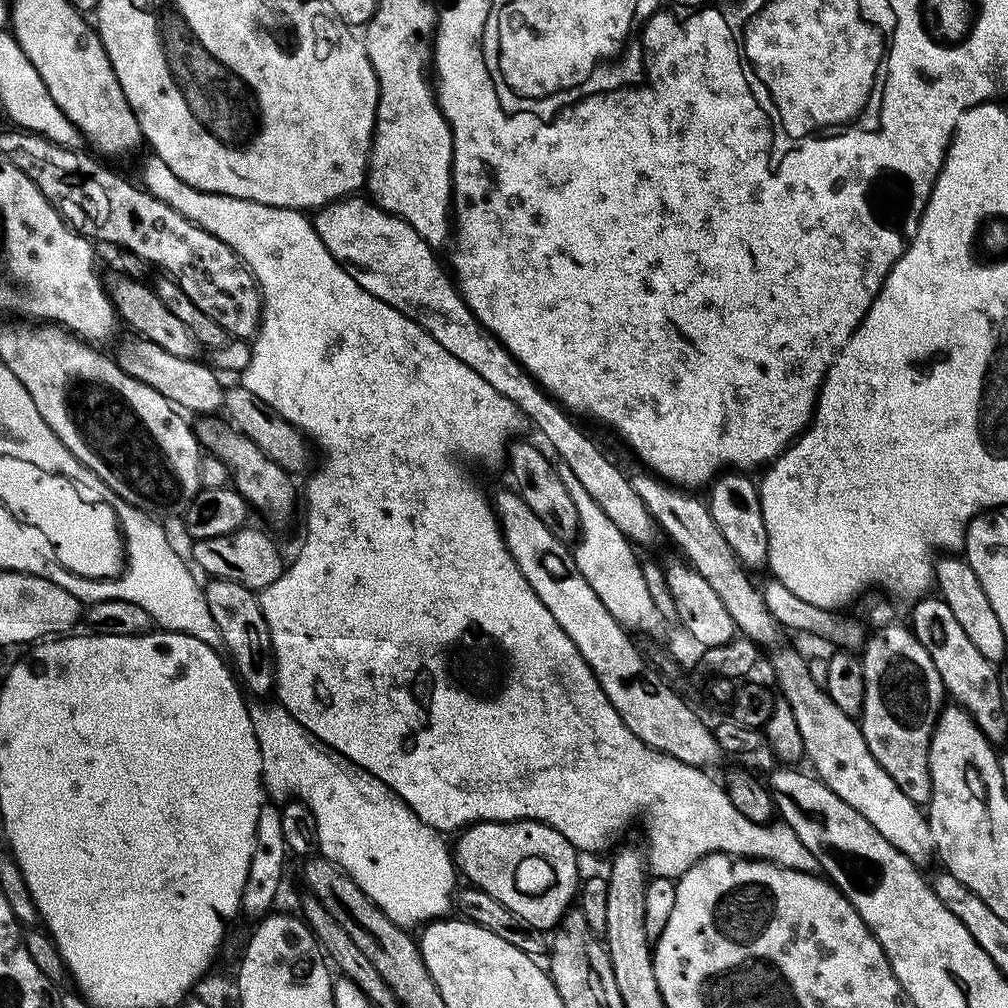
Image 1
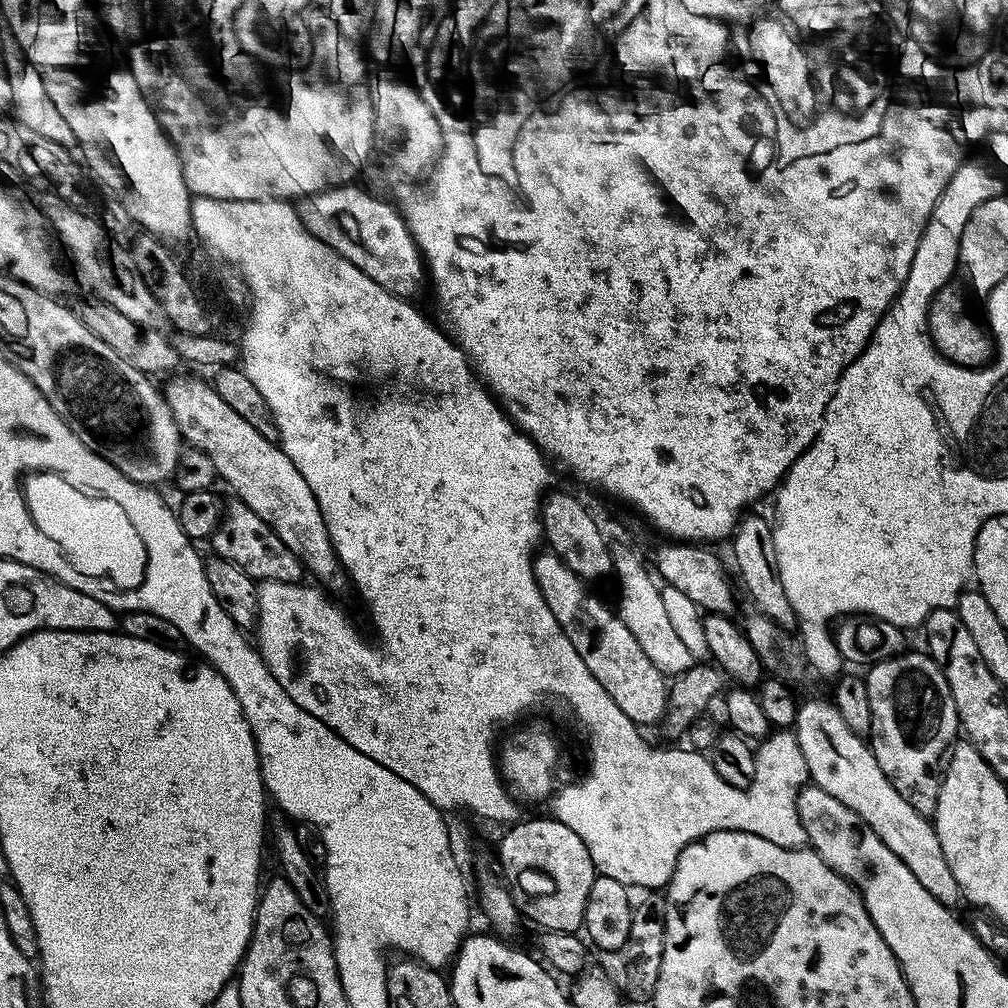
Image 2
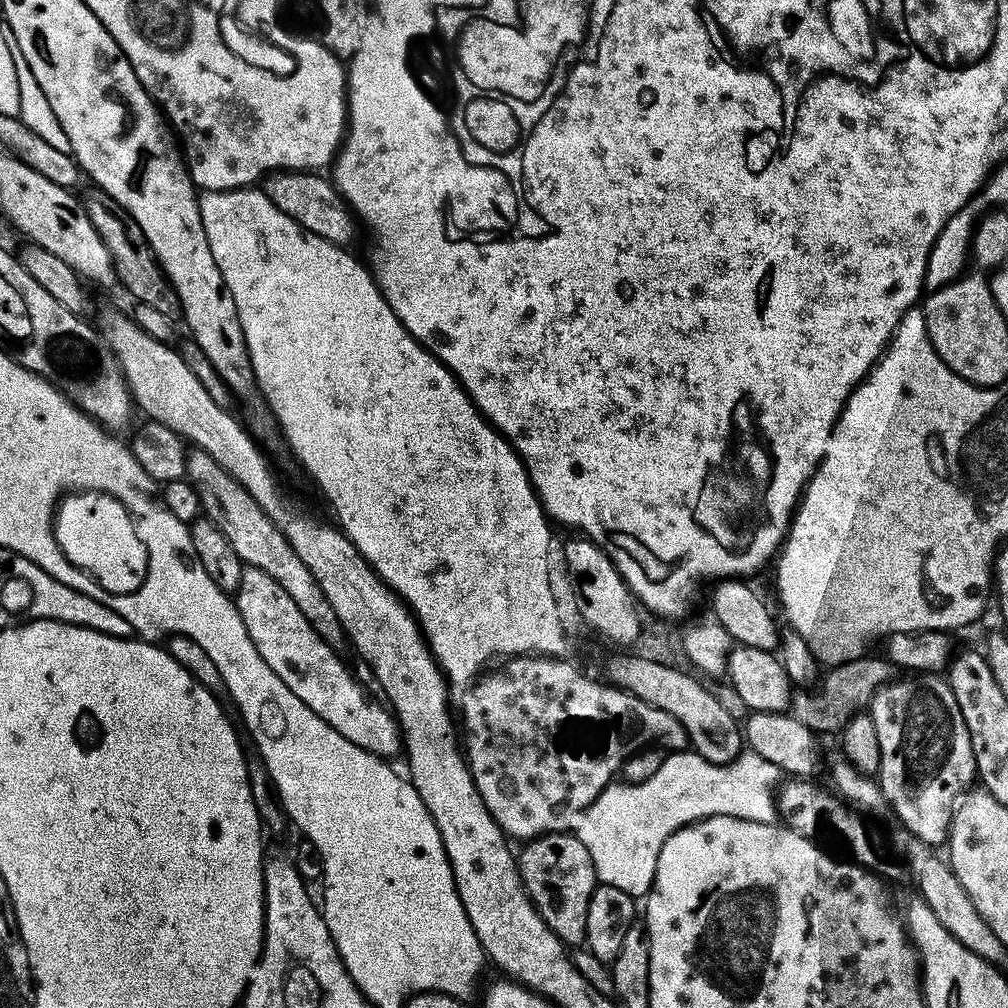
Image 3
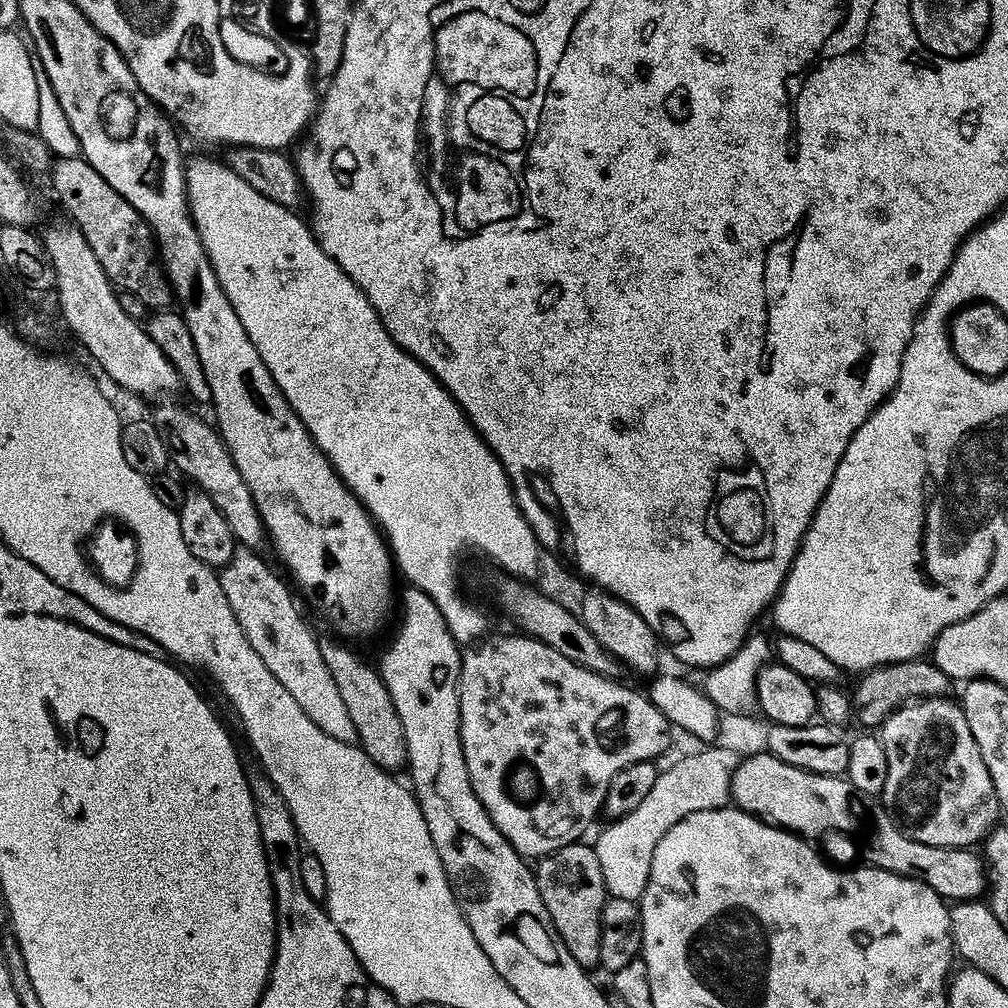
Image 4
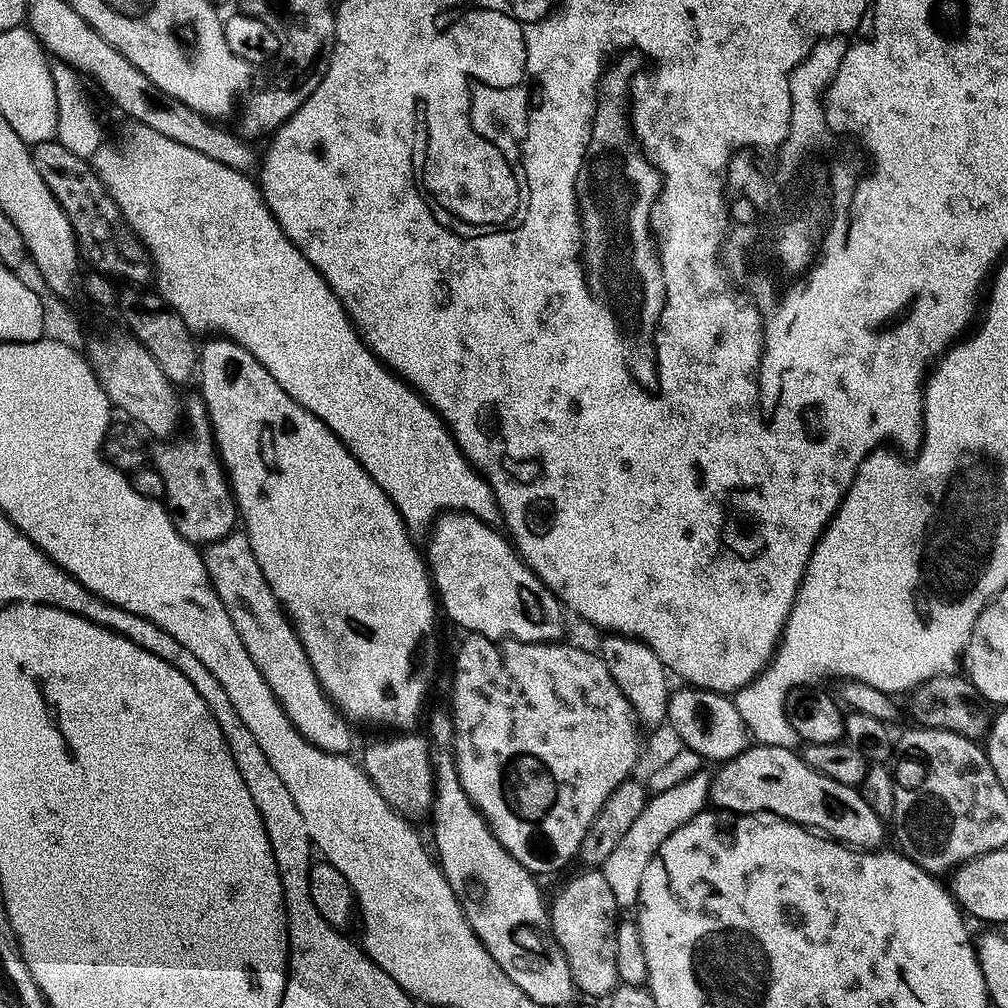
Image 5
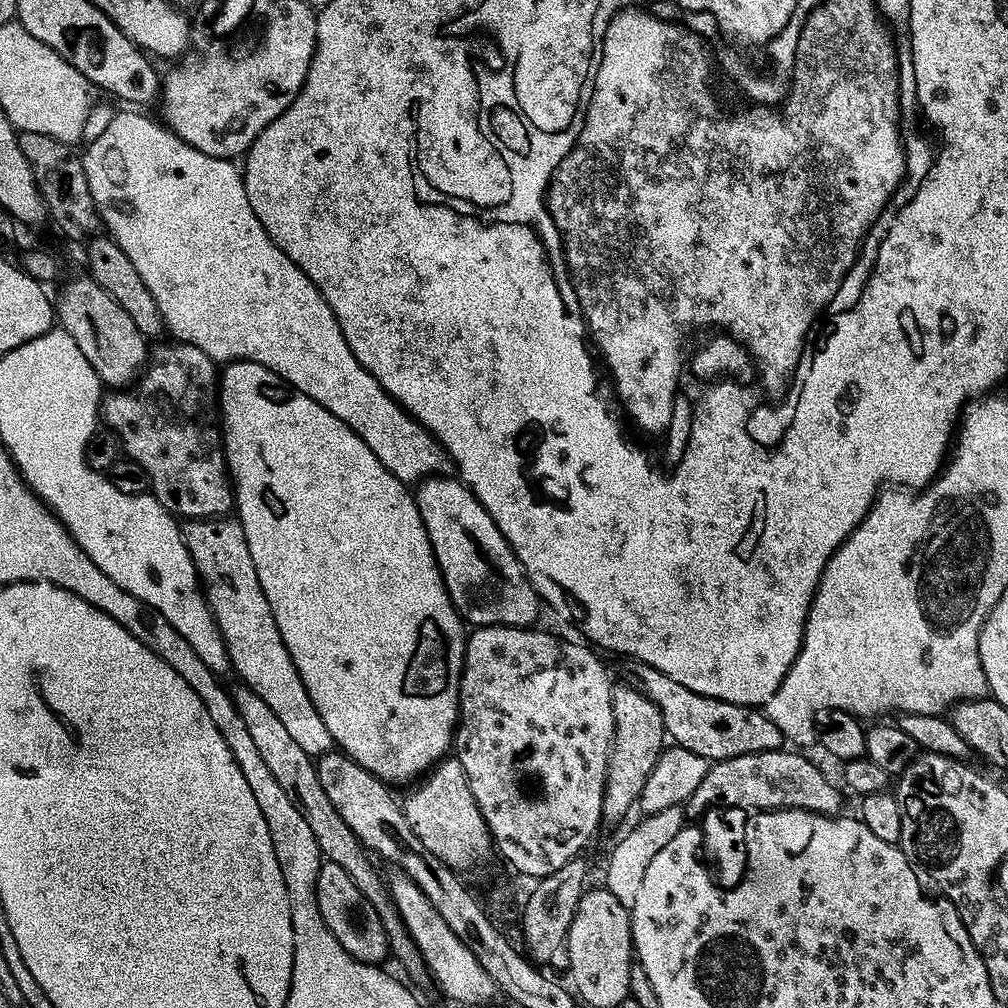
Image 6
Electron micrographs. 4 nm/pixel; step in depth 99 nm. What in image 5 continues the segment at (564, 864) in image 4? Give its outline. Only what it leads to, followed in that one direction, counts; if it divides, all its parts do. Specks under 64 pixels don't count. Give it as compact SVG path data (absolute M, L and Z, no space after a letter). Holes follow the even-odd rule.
M585 871L550 900L550 932L564 951L575 987L588 996L607 997L618 984L614 939L618 920L612 917L618 912L618 905L603 871Z

